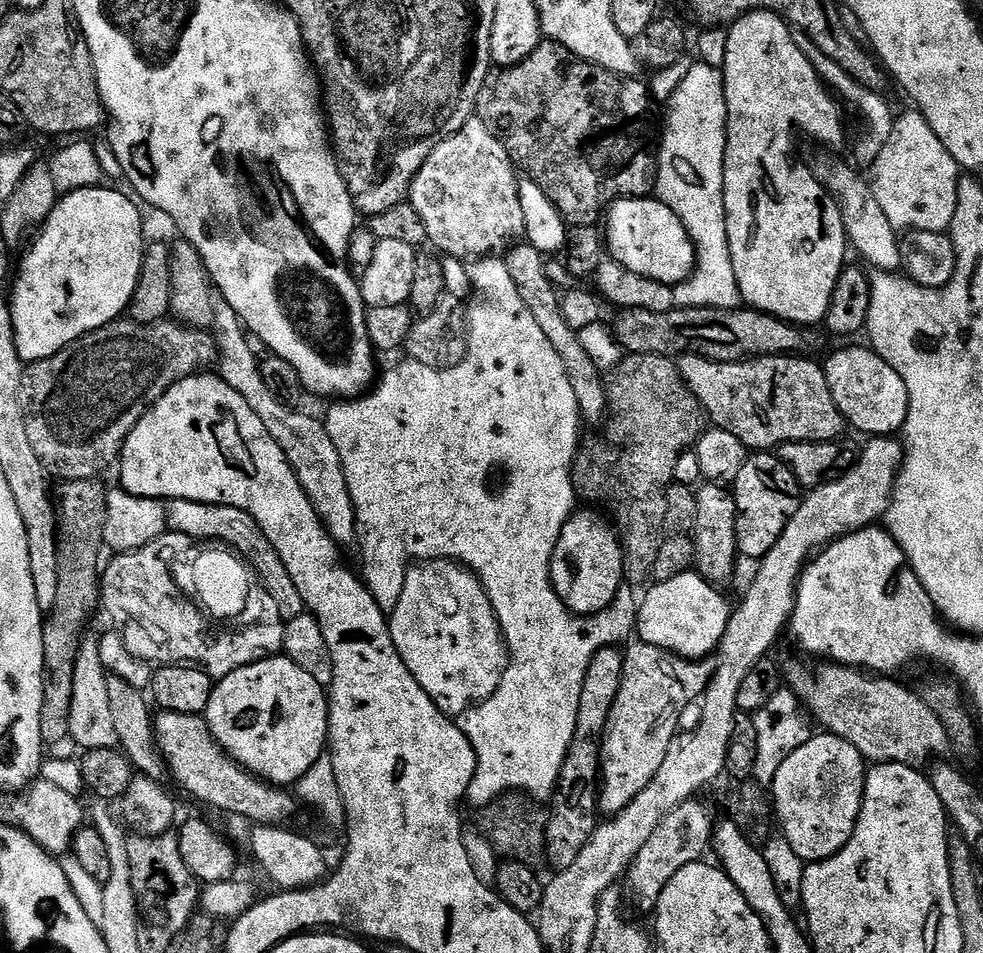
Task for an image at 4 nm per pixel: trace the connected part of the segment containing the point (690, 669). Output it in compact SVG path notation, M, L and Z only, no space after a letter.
M632 642L624 652L624 677L620 679L618 698L610 710L608 725L602 741L608 747L608 808L605 817L616 816L662 770L666 750L677 736L680 715L687 704L701 699L712 679L714 668L711 663L687 660L666 649L641 642Z

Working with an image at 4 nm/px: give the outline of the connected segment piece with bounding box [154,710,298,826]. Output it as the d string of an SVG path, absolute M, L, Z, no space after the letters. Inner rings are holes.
M163 710L154 716L156 722L156 747L164 756L172 778L192 796L197 796L208 808L229 812L232 816L245 816L256 826L284 826L296 816L298 800L287 787L269 784L243 768L234 757L225 752L216 741L203 715L174 714Z

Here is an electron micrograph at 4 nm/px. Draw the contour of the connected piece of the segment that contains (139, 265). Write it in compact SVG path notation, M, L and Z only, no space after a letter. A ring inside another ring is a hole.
M97 186L95 188L79 188L73 192L61 195L57 199L54 210L50 218L35 233L34 239L27 245L28 253L24 256L24 261L19 261L18 271L11 281L10 303L12 306L12 325L16 331L16 349L21 361L31 362L34 360L45 360L54 354L58 354L63 348L69 348L76 340L82 339L87 332L98 330L102 326L119 320L127 313L128 305L132 302L132 295L136 293L136 287L140 281L140 274L144 270L144 250L146 243L143 236L142 218L139 217L139 210L136 209L134 199L131 195L123 196L120 192L115 192L115 187Z

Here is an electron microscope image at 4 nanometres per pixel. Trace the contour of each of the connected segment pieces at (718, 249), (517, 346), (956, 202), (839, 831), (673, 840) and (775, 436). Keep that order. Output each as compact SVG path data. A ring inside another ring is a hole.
M701 62L694 64L673 90L668 100L668 113L662 116L660 169L654 196L678 214L696 248L696 267L691 276L672 289L676 307L738 308L742 301L730 254L730 238L726 234L724 205L724 155L728 133L724 73Z
M476 258L471 261L467 273L469 285L473 289L477 288L484 300L468 308L470 335L468 350L463 360L451 368L431 368L422 366L422 362L417 360L401 359L401 364L394 365L385 376L383 373L375 387L363 396L344 398L333 403L336 405L329 410L328 417L323 417L322 423L330 434L330 442L334 442L342 458L346 482L350 486L350 494L356 507L358 549L360 548L360 556L364 559L362 579L374 594L376 601L381 606L387 605L388 584L403 585L404 573L410 564L408 556L412 562L450 560L467 568L479 578L480 585L486 590L490 606L500 623L500 633L504 635L509 655L502 682L490 699L469 708L458 717L460 729L464 731L476 752L476 773L468 787L467 803L483 806L494 802L505 792L522 792L531 796L533 800L548 802L553 799L556 786L560 782L560 771L566 762L568 751L572 748L572 741L576 739L578 710L582 702L582 682L586 682L590 658L594 658L594 654L598 654L600 648L614 648L633 639L637 631L638 596L632 593L635 591L631 587L621 586L614 602L597 616L576 616L568 611L562 598L558 598L552 585L552 555L566 522L578 508L576 487L572 484L572 466L576 463L576 453L582 444L582 417L578 398L574 398L574 389L570 387L570 378L566 378L566 366L562 366L558 350L550 346L546 334L542 334L538 322L534 322L534 314L526 310L526 302L522 302L522 294L518 294L518 286L514 286L514 278L510 278L507 263L500 258Z
M911 110L895 117L893 133L870 169L870 183L878 206L901 233L914 230L948 232L960 206L960 163L942 146L923 112Z
M813 735L782 762L770 785L779 831L805 862L830 858L850 842L864 801L866 761L863 754L842 738L819 735Z
M693 798L678 806L678 810L670 810L666 818L662 818L662 826L654 830L653 836L647 840L646 846L638 850L638 858L626 873L627 895L648 914L655 913L658 898L662 898L662 890L666 890L666 882L682 870L682 866L690 866L705 859L704 851L709 851L714 840L714 819L708 813L704 804L699 804L699 799Z
M684 354L678 367L715 427L730 430L750 450L776 450L790 442L826 442L845 435L846 421L826 386L823 367L804 358L793 354L718 362Z

